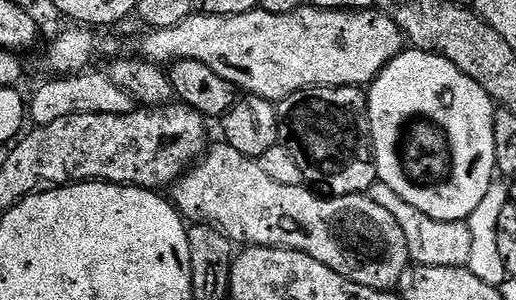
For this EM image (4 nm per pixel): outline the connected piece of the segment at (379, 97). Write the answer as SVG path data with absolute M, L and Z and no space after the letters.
M416 48L402 49L396 54L380 74L373 79L367 90L369 96L369 136L373 144L373 160L377 163L377 176L380 182L387 184L398 196L403 196L411 208L419 208L423 216L431 216L431 220L443 220L444 222L463 222L469 219L475 208L482 203L483 196L495 180L498 173L497 157L495 156L495 104L471 76L459 72L451 60L447 60L438 54L429 54L426 50Z

